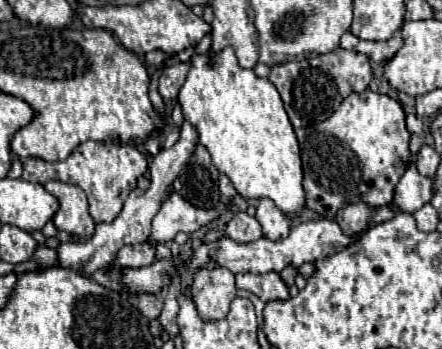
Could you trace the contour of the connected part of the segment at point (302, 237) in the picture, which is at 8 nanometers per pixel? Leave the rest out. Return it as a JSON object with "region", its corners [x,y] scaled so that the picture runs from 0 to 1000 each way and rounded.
{"region":[[[724,625],[724,630],[674,642],[670,653],[656,659],[656,676],[643,682],[643,688],[633,688],[633,693],[615,693],[606,682],[588,682],[579,693],[566,693],[566,699],[538,699],[538,693],[520,688],[516,676],[502,676],[489,693],[452,699],[434,722],[434,762],[448,762],[448,768],[452,762],[471,762],[471,768],[480,768],[484,762],[484,745],[489,745],[498,762],[516,768],[529,785],[557,779],[557,774],[570,779],[570,785],[638,779],[647,762],[665,762],[674,774],[692,751],[710,756],[724,739],[742,739],[742,728],[760,728],[760,722],[778,716],[801,688],[810,688],[810,676],[805,682],[778,676],[778,665],[769,659],[769,648],[756,630]]]}

